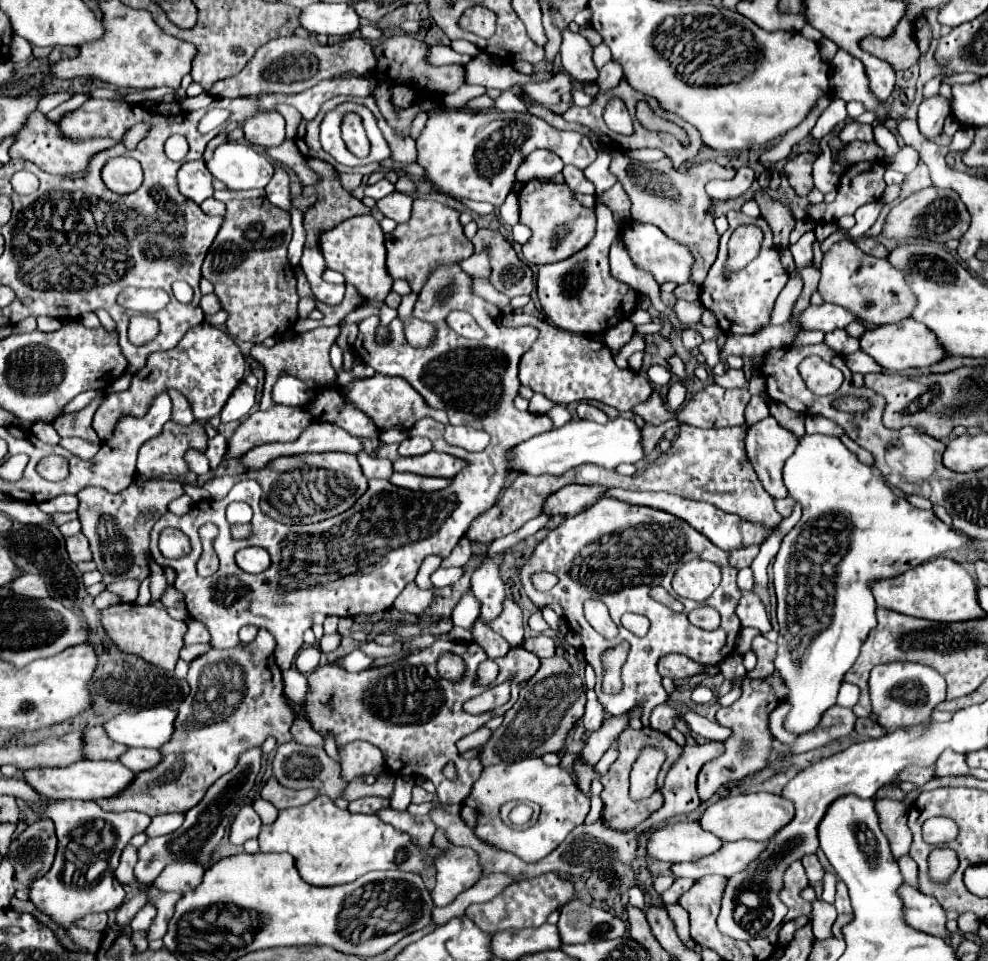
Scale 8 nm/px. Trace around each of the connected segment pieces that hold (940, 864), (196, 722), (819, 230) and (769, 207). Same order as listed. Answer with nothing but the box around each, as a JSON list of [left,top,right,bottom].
[[929,847,959,885],[101,629,295,817],[814,222,839,242],[753,193,795,249]]

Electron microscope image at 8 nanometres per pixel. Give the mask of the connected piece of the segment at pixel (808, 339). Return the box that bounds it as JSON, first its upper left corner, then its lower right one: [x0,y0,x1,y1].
[793,329,825,345]

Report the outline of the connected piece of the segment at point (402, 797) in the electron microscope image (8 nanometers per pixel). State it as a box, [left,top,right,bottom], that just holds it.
[390,776,415,811]

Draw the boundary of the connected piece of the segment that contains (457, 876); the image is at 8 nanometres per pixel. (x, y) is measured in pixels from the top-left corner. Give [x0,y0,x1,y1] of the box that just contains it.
[431,831,481,907]

